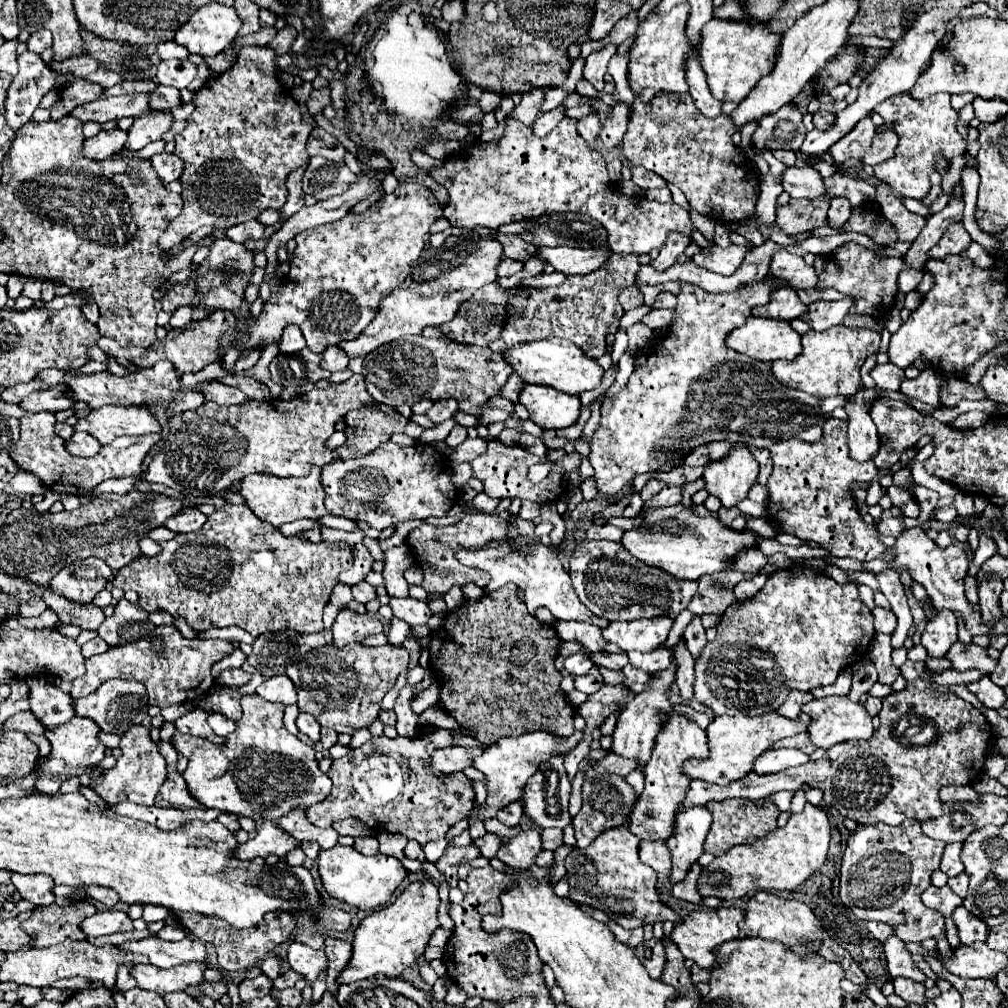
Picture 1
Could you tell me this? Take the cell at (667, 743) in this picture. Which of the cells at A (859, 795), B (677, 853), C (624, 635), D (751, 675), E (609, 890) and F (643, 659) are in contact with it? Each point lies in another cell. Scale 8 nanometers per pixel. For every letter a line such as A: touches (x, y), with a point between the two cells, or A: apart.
A: touches (684, 797)
B: touches (673, 827)
C: apart
D: apart
E: touches (634, 834)
F: apart

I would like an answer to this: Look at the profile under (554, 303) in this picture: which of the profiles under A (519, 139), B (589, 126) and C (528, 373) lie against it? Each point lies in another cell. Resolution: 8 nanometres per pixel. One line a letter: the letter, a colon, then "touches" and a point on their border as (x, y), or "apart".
A: touches (626, 253)
B: apart
C: touches (561, 337)

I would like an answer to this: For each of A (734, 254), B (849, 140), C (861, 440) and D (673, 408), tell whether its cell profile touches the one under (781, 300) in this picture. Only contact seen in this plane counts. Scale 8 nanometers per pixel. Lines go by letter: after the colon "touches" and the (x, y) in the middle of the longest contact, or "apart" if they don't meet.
A: apart
B: apart
C: apart
D: touches (768, 301)

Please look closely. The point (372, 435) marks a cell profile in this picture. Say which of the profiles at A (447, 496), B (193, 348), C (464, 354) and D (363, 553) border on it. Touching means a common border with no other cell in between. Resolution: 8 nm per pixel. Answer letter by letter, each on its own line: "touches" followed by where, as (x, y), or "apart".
A: touches (364, 455)
B: apart
C: touches (386, 404)
D: apart

